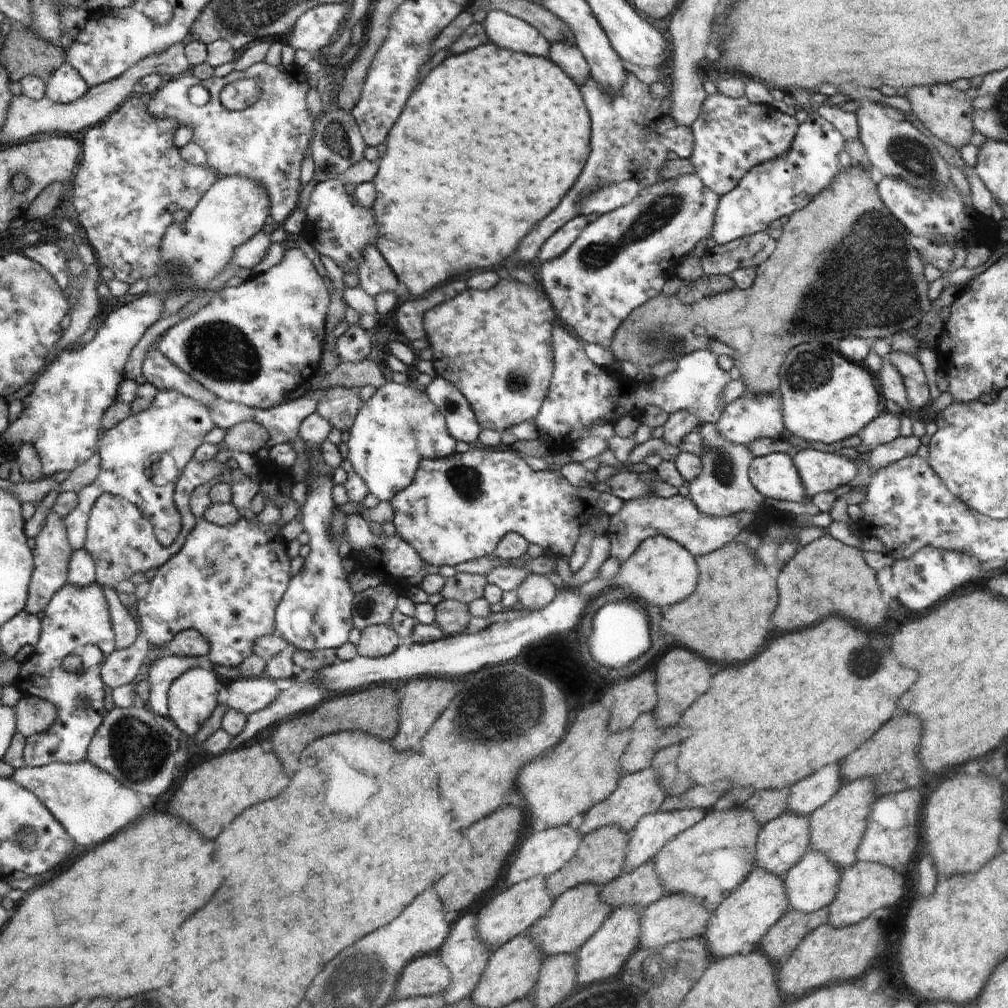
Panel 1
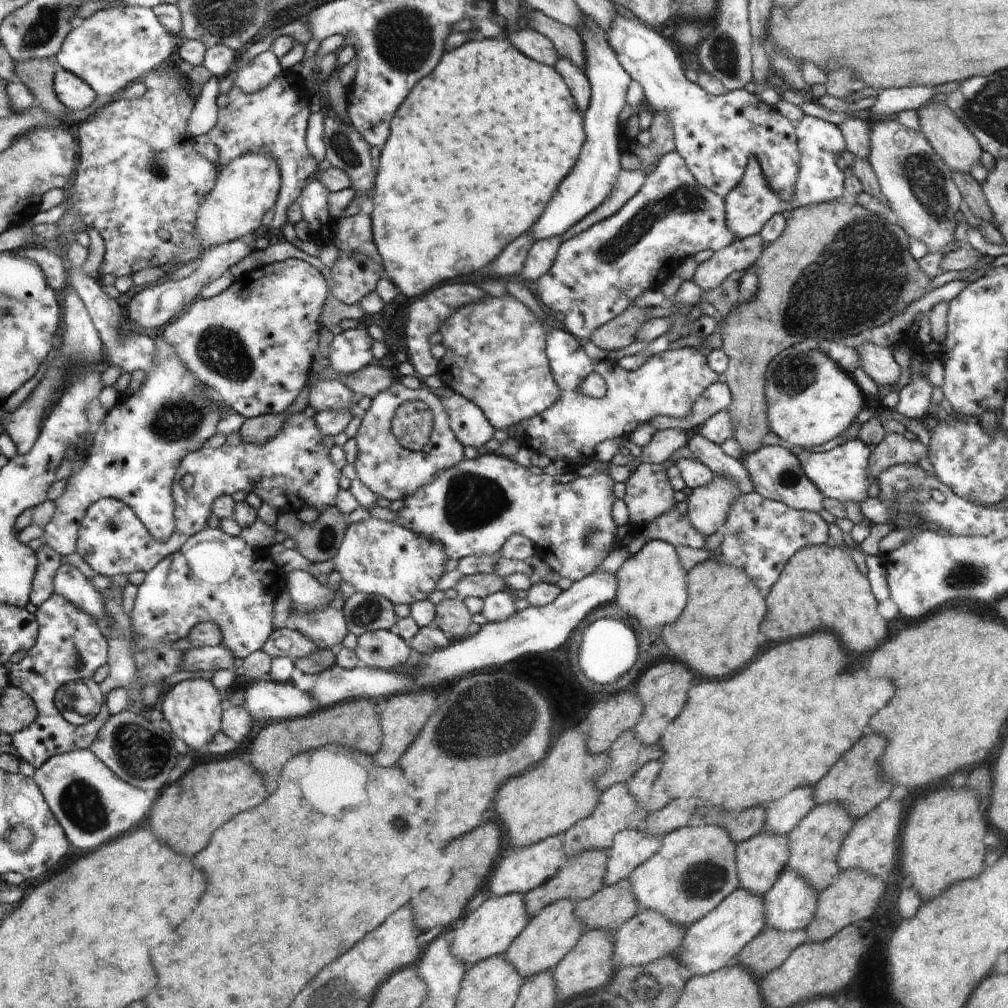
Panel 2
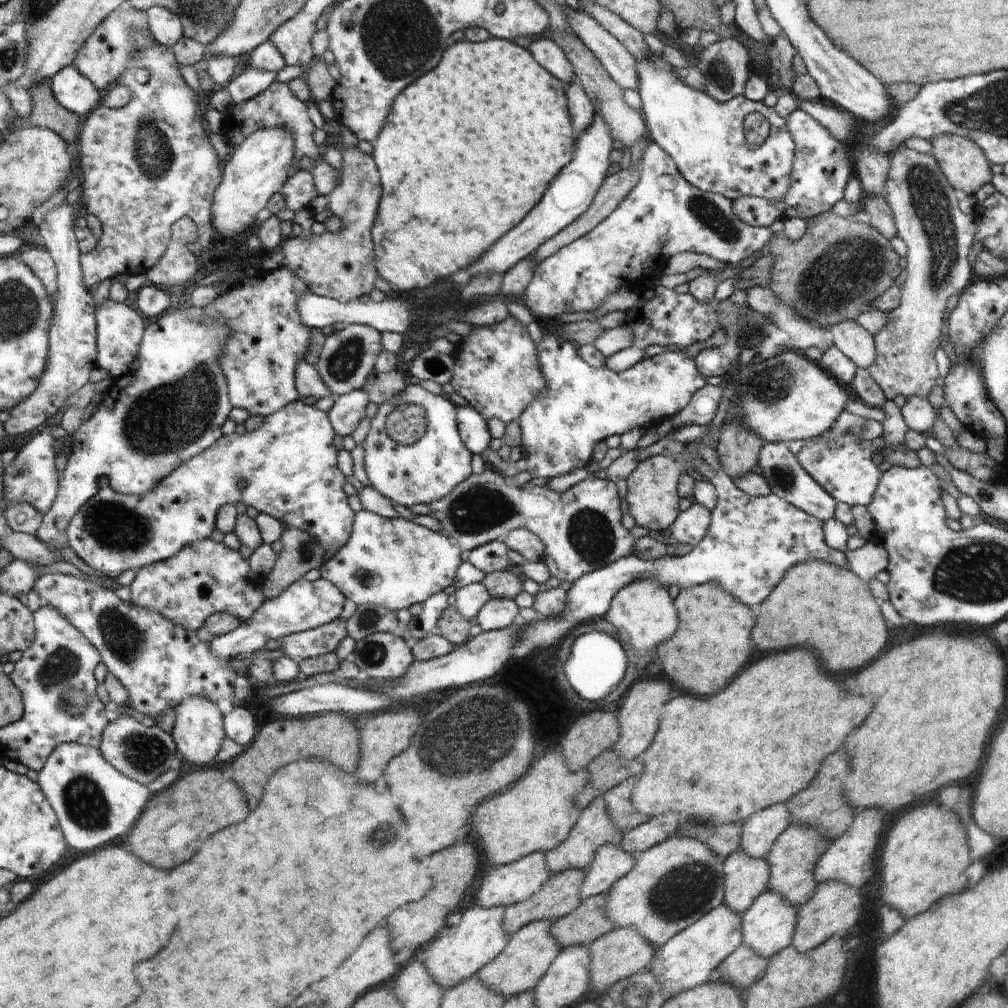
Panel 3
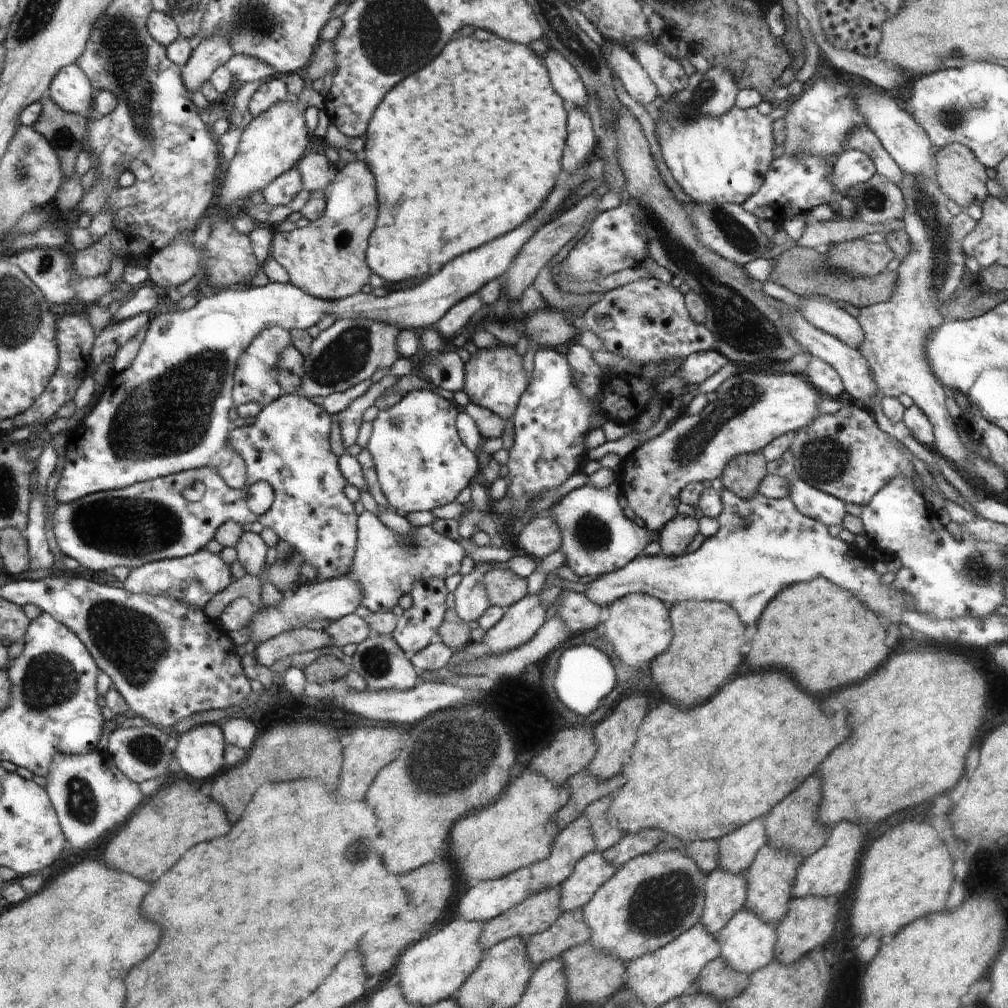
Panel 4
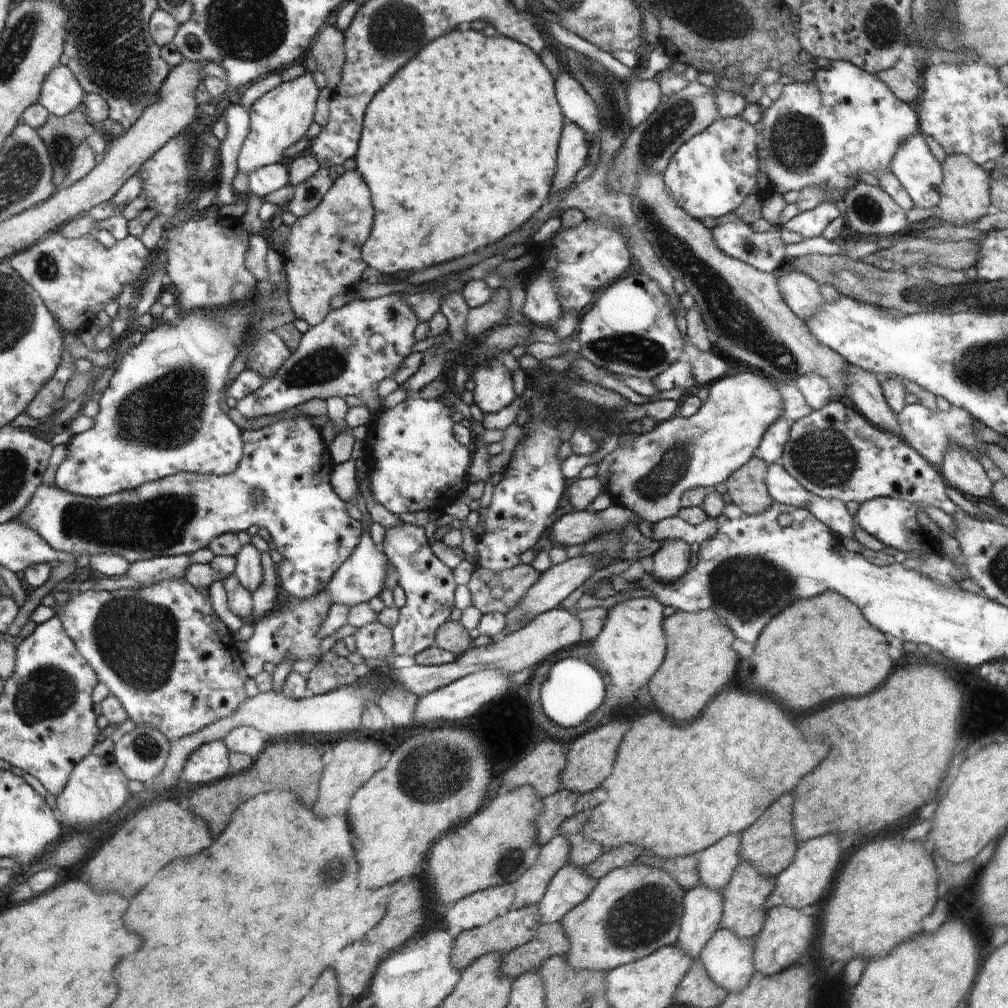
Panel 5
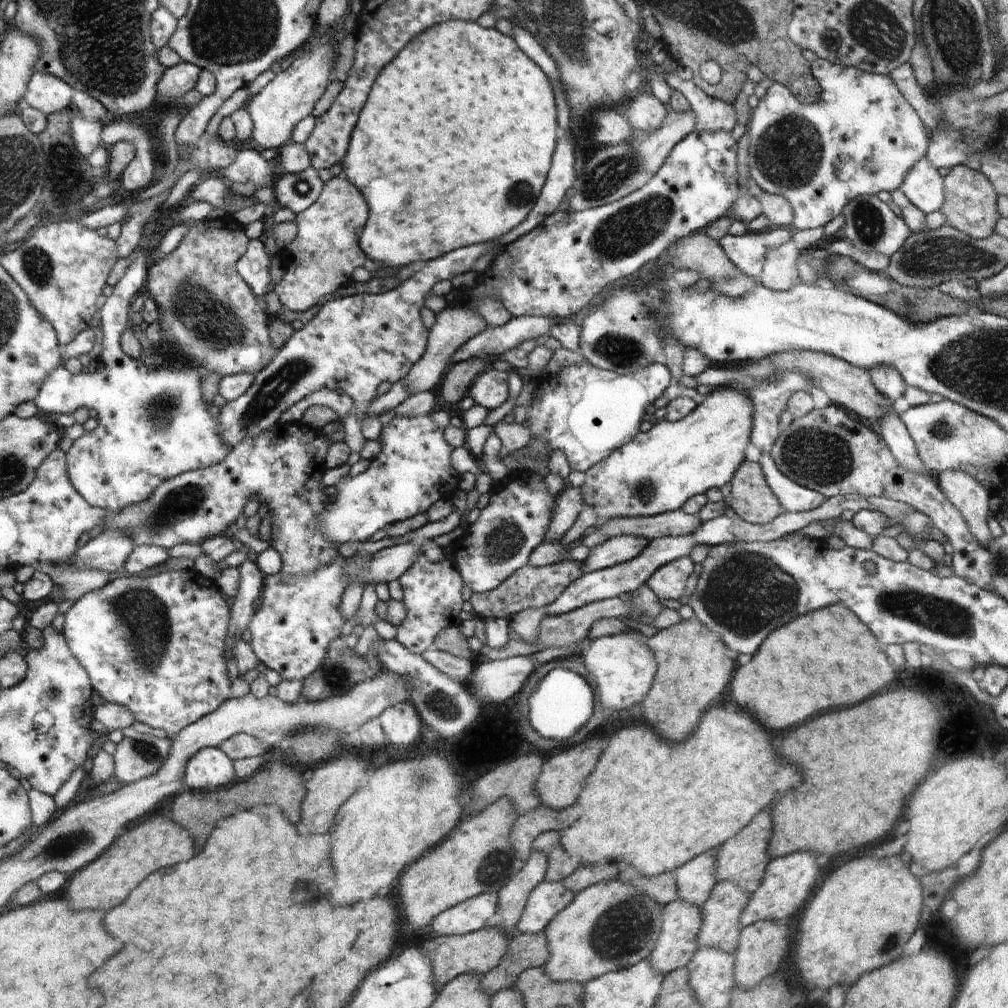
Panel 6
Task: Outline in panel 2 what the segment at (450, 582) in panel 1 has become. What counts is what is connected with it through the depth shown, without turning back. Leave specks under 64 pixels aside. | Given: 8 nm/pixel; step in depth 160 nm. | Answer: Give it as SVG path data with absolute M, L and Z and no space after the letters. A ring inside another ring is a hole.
M478 573L462 575L453 588L458 593L458 598L462 600L468 597L476 597L482 600L495 592L504 591L506 584L504 578L496 573Z

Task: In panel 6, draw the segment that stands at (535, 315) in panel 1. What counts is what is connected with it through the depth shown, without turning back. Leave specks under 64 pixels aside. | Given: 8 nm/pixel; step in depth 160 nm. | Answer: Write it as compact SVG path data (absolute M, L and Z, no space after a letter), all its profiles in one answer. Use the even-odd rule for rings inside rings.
M488 369L480 373L473 381L469 396L476 404L489 411L502 406L508 398L508 374L506 371Z

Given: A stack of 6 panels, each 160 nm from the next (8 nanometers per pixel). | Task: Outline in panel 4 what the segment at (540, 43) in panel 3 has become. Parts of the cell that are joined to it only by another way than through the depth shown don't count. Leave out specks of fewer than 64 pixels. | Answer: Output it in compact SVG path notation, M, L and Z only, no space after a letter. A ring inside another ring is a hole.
M548 49L542 58L550 73L553 87L562 100L565 100L566 108L580 107L587 110L588 92L573 64L554 49Z

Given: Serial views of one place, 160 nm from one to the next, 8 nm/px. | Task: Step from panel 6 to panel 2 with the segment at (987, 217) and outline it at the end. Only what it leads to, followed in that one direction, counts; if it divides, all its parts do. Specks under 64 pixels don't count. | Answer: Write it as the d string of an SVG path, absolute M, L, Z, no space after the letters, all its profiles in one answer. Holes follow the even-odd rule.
M931 102L917 109L920 130L933 145L938 156L944 164L952 170L969 172L972 166L980 162L980 154L983 151L978 139L964 126L964 123L951 111L947 104Z

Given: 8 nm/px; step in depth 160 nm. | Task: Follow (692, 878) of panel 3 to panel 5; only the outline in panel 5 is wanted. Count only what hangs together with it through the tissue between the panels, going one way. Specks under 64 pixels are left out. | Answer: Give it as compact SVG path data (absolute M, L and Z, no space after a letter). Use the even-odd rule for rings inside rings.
M633 863L608 872L607 876L597 881L592 895L570 912L566 912L560 922L570 940L569 952L565 953L566 960L574 969L598 970L606 974L614 968L645 959L661 948L676 944L681 932L683 898L687 892L688 890L665 870L650 868L644 864Z

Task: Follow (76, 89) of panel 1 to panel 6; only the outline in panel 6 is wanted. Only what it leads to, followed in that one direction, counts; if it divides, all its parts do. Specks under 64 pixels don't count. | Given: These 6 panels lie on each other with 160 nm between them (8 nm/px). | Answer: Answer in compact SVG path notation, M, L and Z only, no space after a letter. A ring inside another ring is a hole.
M38 70L28 87L22 105L34 107L45 115L59 113L72 98L72 87L65 80L44 71Z

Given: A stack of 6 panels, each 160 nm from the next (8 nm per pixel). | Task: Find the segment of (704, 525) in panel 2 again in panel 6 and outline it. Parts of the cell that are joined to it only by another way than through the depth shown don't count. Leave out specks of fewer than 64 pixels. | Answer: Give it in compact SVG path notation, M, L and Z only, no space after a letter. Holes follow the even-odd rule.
M681 556L651 574L646 584L659 599L685 599L684 587L693 568L694 562L691 561L690 556Z

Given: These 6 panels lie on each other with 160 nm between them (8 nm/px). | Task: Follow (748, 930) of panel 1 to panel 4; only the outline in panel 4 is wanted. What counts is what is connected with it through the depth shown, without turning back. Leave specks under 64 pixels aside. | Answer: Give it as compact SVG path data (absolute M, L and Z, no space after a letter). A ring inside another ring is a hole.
M698 922L694 927L682 933L672 943L665 944L657 951L627 962L626 988L634 991L643 1003L660 1007L682 995L699 992L697 978L706 964L721 956L721 944L704 923Z

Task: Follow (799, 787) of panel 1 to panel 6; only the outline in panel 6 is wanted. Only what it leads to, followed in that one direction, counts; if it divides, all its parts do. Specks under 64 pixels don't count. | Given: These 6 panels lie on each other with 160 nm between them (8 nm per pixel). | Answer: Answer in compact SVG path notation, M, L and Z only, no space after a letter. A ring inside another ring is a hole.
M716 851L695 856L675 869L679 898L699 907L710 896L714 885Z

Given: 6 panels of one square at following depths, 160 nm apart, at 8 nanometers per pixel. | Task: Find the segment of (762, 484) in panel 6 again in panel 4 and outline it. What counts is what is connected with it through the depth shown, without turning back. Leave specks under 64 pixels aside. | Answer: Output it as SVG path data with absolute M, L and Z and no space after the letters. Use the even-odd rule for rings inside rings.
M761 452L738 455L728 462L728 466L719 477L724 488L747 499L758 494L758 488L768 474L766 463L767 460Z

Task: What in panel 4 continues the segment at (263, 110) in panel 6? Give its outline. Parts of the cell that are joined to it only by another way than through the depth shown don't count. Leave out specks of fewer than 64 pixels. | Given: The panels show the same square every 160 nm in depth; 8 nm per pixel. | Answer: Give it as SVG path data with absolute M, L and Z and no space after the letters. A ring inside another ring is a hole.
M304 88L300 95L290 93L286 100L276 103L249 122L241 134L238 152L229 162L226 171L225 183L220 194L224 214L232 214L232 205L235 205L237 200L246 200L253 192L263 192L270 183L288 172L294 164L298 164L308 146L304 110L314 104L321 107L322 96L312 88Z

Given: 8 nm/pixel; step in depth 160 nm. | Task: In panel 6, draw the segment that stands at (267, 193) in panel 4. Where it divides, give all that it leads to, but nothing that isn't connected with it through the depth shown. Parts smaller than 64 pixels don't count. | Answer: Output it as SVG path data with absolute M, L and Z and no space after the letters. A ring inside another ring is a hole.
M252 148L240 149L238 156L227 169L226 179L234 182L252 182L257 189L272 186L272 168L270 164Z

